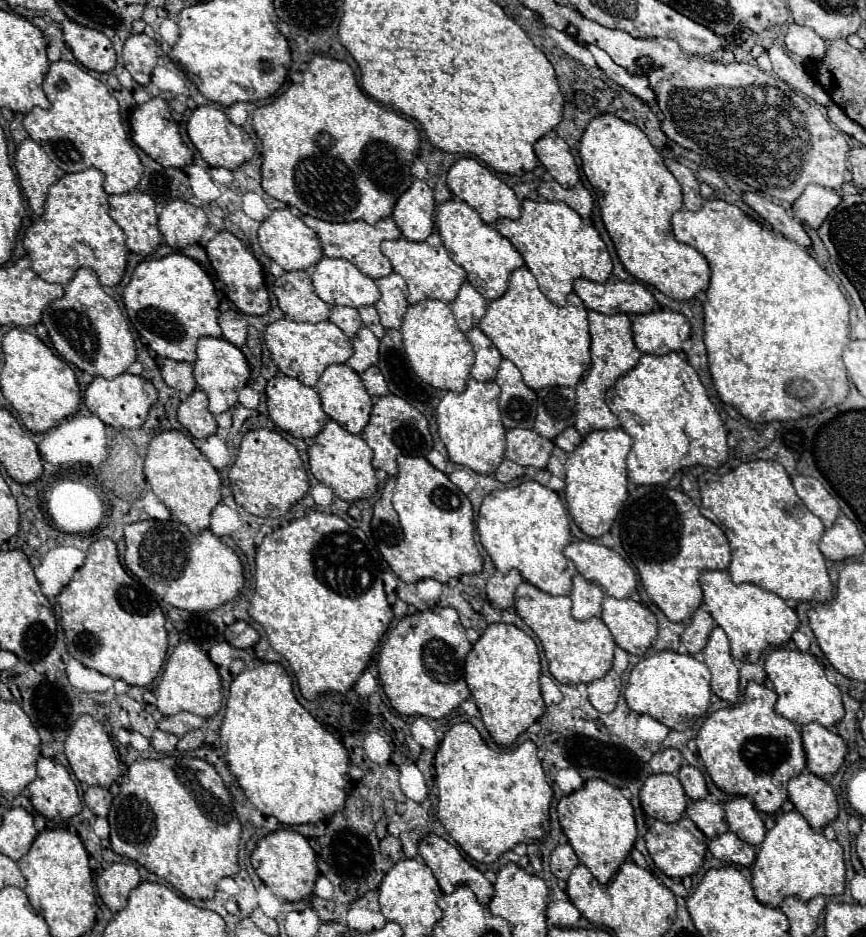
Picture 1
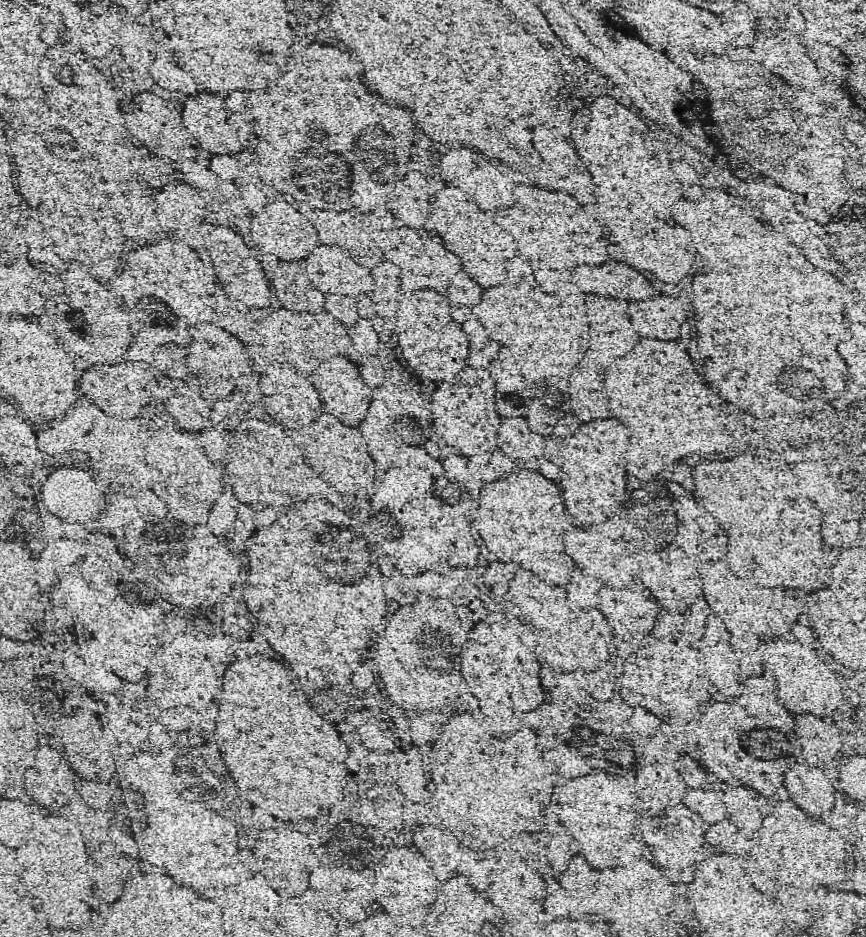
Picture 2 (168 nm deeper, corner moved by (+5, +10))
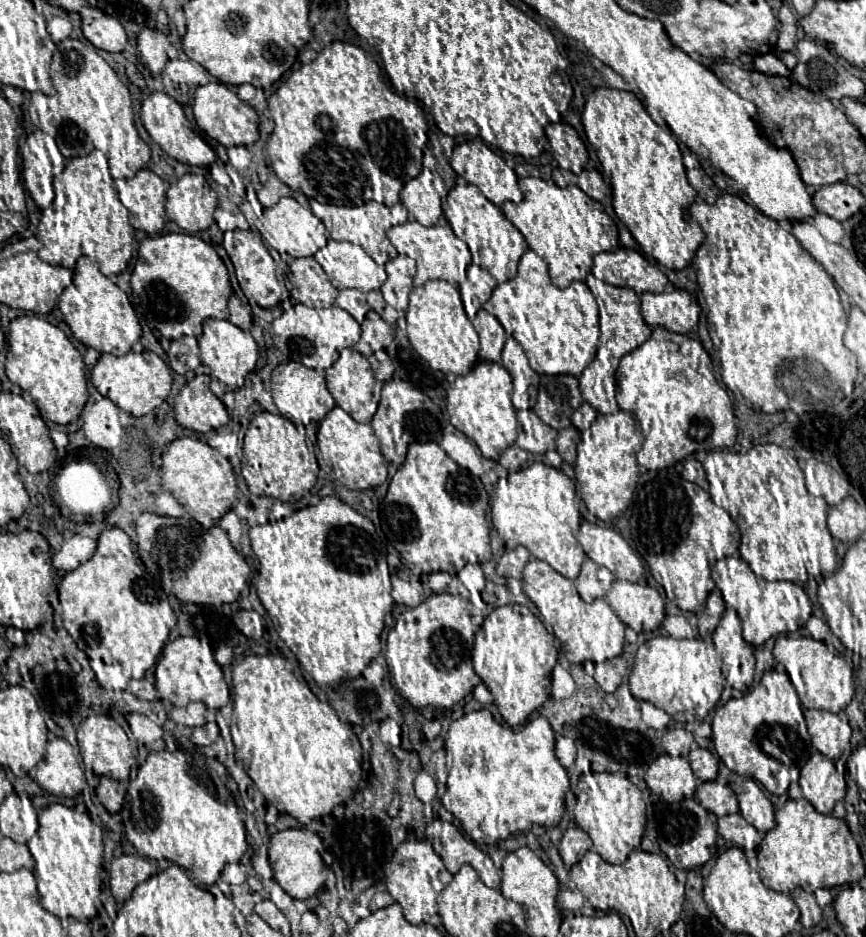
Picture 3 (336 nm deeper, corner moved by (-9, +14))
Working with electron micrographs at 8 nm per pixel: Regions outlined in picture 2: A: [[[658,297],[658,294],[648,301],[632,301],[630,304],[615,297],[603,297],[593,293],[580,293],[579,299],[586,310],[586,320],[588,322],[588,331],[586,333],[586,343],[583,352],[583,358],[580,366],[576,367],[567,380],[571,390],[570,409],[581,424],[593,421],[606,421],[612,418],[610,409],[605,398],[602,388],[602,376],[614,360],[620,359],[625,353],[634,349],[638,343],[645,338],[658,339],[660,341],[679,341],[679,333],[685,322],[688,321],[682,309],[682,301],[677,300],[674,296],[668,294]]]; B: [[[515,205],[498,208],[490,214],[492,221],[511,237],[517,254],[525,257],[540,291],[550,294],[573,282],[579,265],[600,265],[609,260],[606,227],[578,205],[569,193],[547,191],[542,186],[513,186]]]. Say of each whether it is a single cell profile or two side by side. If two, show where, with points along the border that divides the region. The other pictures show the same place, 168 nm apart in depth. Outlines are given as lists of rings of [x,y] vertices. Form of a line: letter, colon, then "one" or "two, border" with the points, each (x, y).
A: two, border (629, 304), (628, 314), (631, 326), (640, 340)
B: one

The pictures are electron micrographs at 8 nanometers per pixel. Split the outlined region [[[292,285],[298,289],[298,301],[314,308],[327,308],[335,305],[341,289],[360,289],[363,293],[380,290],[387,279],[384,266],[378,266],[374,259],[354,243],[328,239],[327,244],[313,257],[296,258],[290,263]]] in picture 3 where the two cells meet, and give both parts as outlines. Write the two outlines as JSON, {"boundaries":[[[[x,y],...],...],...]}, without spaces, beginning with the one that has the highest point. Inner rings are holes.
{"boundaries":[[[[329,238],[327,244],[313,256],[318,264],[322,266],[323,273],[326,273],[330,284],[338,290],[354,288],[367,293],[380,290],[387,279],[384,266],[378,266],[360,245],[354,245],[354,243]]],[[[313,257],[296,258],[290,263],[292,285],[298,289],[298,301],[314,308],[335,305],[339,290],[330,284],[322,266]]]]}

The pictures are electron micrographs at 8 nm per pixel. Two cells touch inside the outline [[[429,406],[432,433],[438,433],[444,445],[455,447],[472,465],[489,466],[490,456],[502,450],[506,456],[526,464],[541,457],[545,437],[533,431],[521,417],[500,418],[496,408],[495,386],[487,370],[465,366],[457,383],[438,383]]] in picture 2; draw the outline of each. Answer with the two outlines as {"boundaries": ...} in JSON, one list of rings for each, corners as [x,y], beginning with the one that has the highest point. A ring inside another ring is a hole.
{"boundaries":[[[[465,366],[457,383],[438,383],[429,406],[432,433],[438,433],[444,445],[455,447],[472,465],[489,466],[490,456],[499,450],[498,431],[501,418],[496,408],[495,386],[487,370]]],[[[521,417],[501,418],[498,431],[499,450],[506,456],[526,464],[541,457],[545,449],[545,437],[533,431]]]]}

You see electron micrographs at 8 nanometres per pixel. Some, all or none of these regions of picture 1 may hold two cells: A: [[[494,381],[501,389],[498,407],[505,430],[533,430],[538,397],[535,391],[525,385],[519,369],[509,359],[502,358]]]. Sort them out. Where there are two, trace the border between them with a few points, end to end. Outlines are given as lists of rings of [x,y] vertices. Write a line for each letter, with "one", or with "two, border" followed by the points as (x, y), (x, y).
A: one

